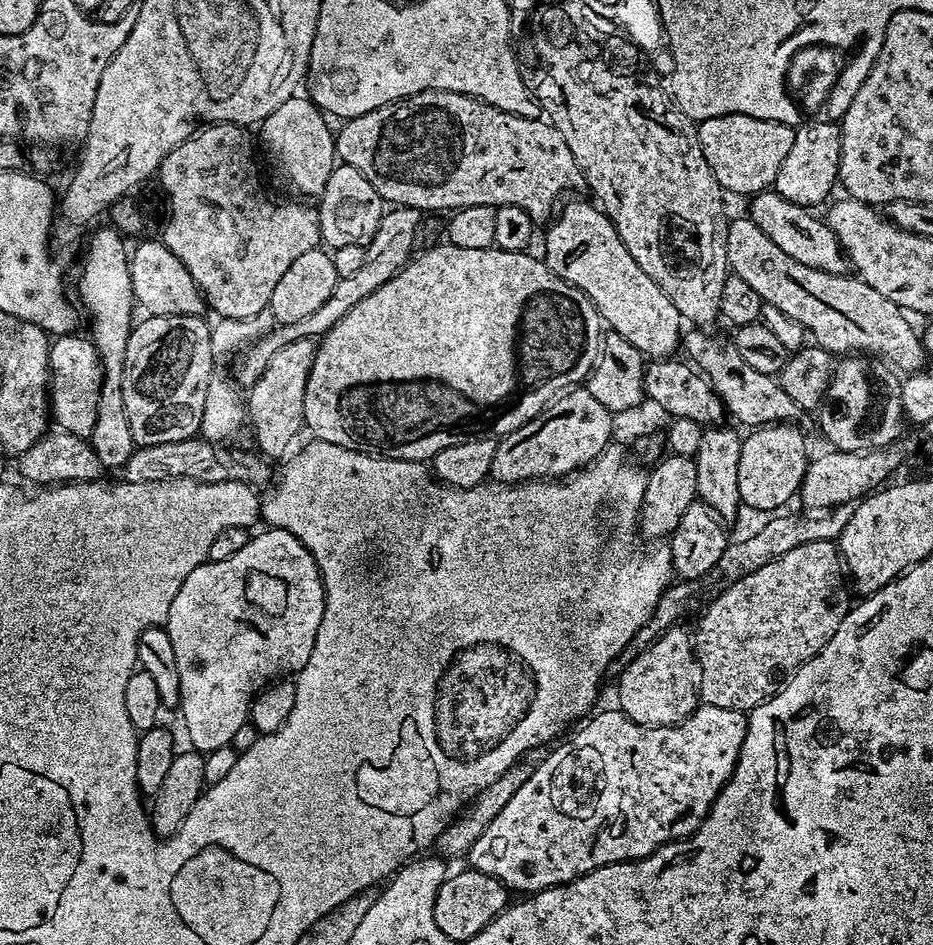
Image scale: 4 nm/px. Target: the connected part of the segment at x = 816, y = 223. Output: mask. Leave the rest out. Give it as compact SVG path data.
M765 190L751 197L747 215L784 253L790 254L794 262L802 262L802 266L810 266L810 270L822 270L826 274L845 275L850 265L844 248L823 219L820 220L809 209L798 206L786 198L782 198L774 190Z

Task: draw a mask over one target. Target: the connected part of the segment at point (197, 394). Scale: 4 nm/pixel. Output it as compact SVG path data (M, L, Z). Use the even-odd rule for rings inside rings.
M145 315L144 321L137 323L133 327L128 345L126 346L126 370L122 380L122 398L126 398L126 418L130 418L130 434L134 434L134 442L137 446L158 446L162 442L182 442L191 440L200 432L200 423L204 417L204 407L206 406L206 394L213 383L212 377L212 328L200 316L150 316Z

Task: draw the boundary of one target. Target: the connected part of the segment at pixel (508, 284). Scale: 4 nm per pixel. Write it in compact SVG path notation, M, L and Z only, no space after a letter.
M441 242L437 248L432 248L429 252L424 252L415 257L411 262L404 265L391 280L377 289L376 292L370 294L369 297L363 298L362 301L354 305L352 309L333 328L326 333L319 341L316 357L314 358L314 366L310 370L310 378L306 382L306 398L304 399L304 422L307 431L312 431L311 435L315 439L322 442L334 442L334 446L342 446L346 450L354 450L355 452L365 452L368 456L384 456L387 460L414 460L417 462L431 461L432 457L438 455L442 450L446 450L450 446L458 446L462 442L470 442L484 437L503 438L511 434L514 430L518 430L522 425L528 424L533 418L541 415L544 409L552 403L553 400L564 395L565 392L583 385L587 381L588 375L591 374L593 366L602 351L602 321L596 312L596 307L590 302L590 298L586 298L586 294L582 294L582 290L573 288L571 284L566 283L562 278L558 278L548 269L548 265L543 259L528 256L527 251L523 252L507 252L498 247L483 248L482 250L462 250L458 246L447 242Z

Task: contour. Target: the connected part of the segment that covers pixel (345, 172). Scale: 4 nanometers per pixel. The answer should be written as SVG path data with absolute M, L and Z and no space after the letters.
M340 164L332 169L330 182L326 182L326 190L318 198L320 213L320 238L329 249L335 250L342 246L362 244L367 246L374 238L380 225L380 218L386 211L385 201L380 199L378 190L354 170L354 166Z

